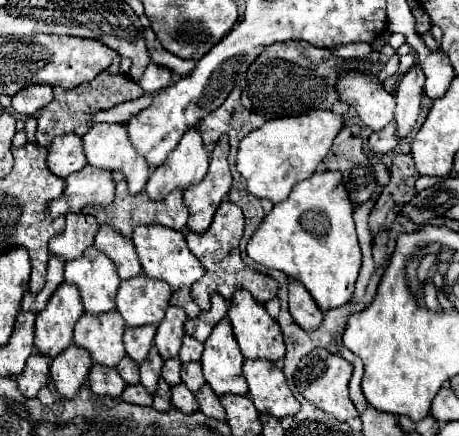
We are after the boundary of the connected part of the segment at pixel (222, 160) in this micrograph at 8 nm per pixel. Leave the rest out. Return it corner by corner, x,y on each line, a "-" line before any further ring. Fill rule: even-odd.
222,136
218,142
216,142
216,148
212,152
212,158
210,158
210,168
208,168
208,174
204,176
204,180
192,188
188,188
184,192
184,202
188,206
188,222
186,222
186,230
190,232
196,232
196,234
204,234
214,218
214,212
216,208
226,200
228,196
228,190
232,186
232,174
230,174
230,166
228,166
228,138

